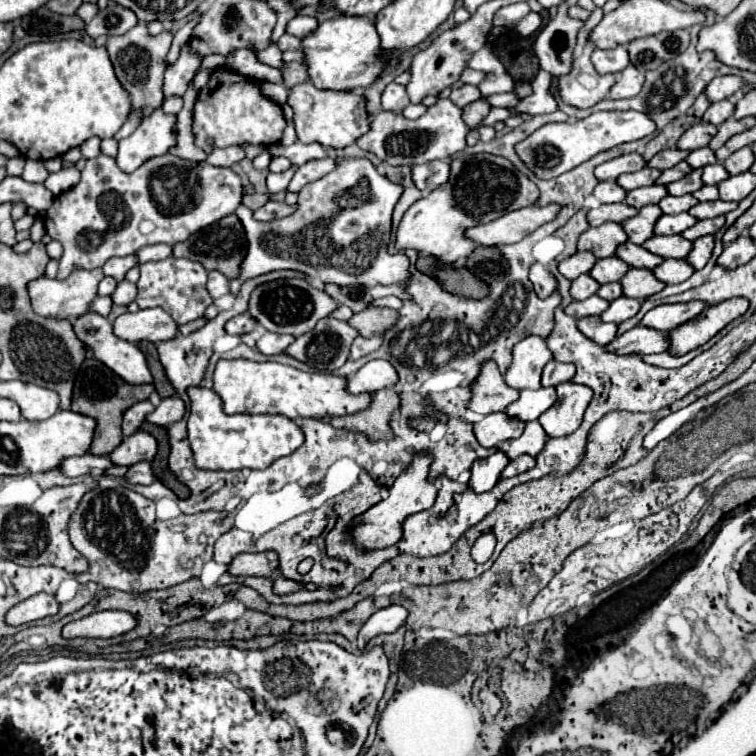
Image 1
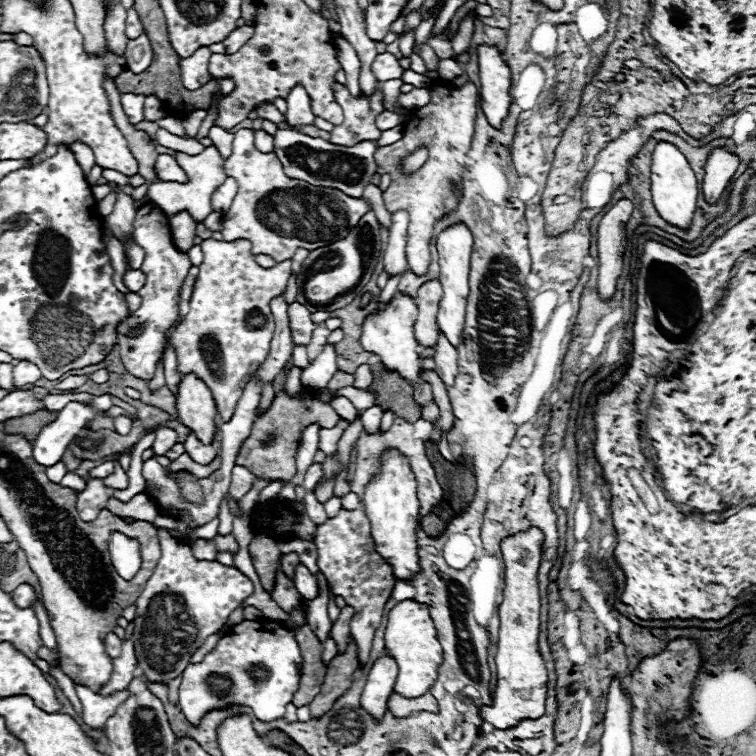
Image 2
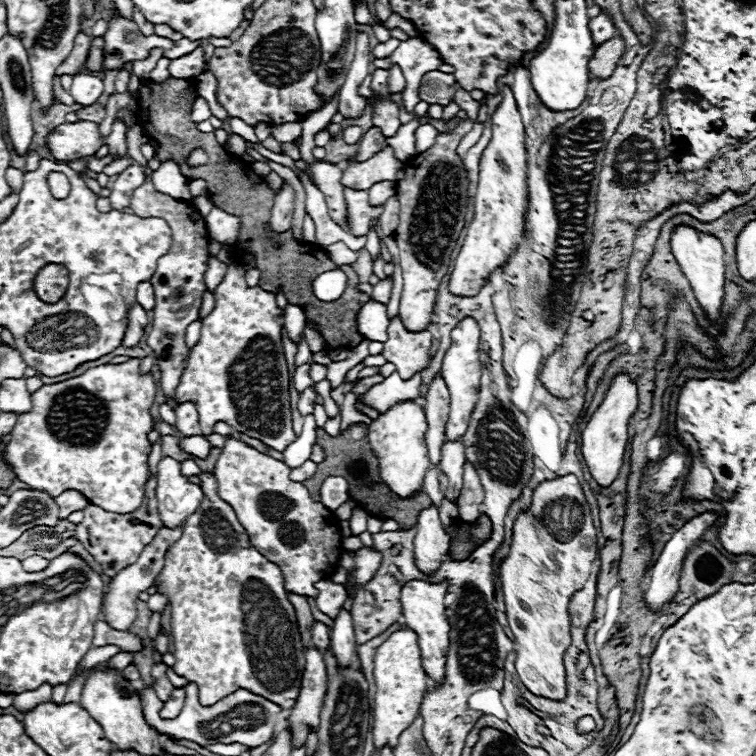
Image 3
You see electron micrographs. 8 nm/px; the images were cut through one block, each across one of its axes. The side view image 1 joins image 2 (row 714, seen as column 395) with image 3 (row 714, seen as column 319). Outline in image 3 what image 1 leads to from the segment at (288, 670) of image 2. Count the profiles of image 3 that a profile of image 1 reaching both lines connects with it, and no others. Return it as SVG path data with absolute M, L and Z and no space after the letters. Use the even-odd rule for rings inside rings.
M188 682L184 686L184 692L186 692L186 702L184 702L184 708L178 718L174 718L174 720L156 718L150 724L152 724L152 728L156 728L158 734L172 736L174 740L192 740L200 746L208 746L208 744L216 744L216 742L220 742L220 744L238 742L248 748L258 748L260 744L268 742L272 738L276 718L282 712L282 708L278 704L272 704L270 700L256 696L244 688L232 692L230 696L226 696L224 700L220 700L214 706L200 706L198 688L194 688L194 682Z

